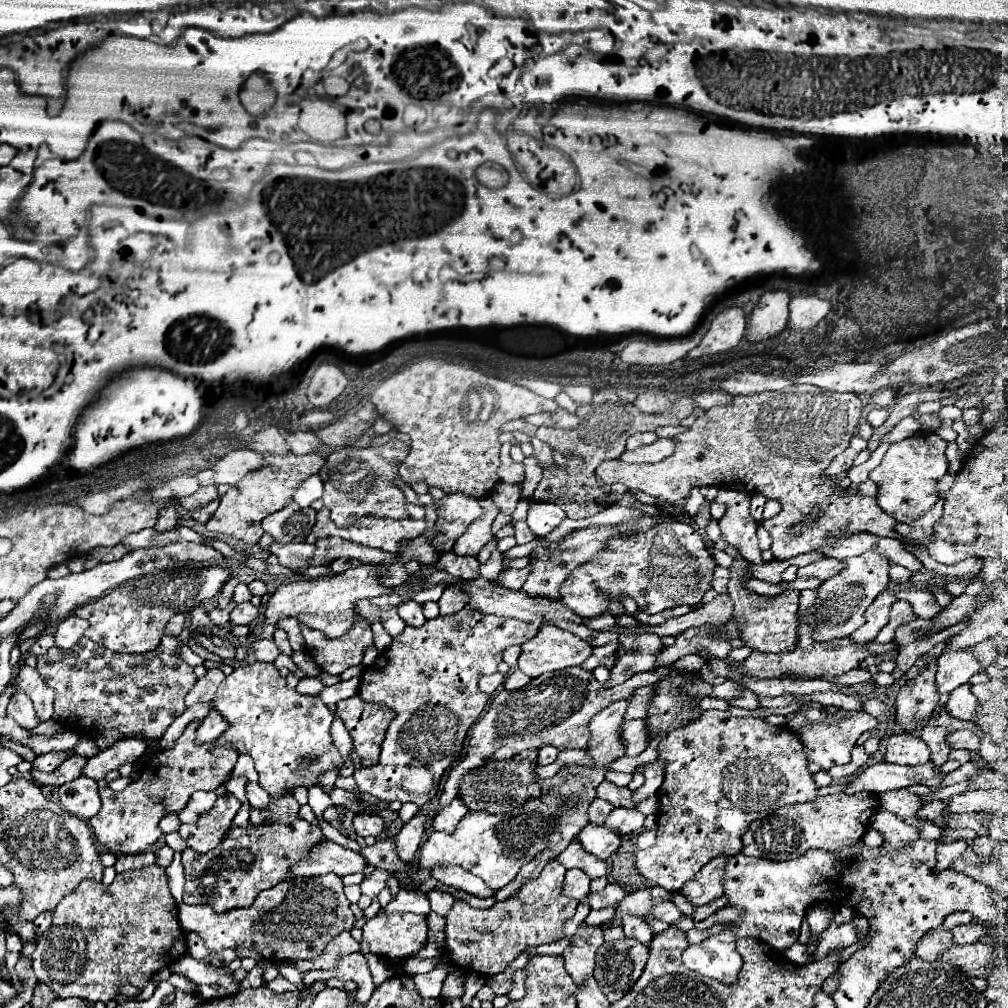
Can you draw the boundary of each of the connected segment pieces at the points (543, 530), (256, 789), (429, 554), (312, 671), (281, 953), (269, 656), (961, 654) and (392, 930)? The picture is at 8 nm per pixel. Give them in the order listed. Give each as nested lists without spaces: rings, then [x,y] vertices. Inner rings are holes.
[[[538,502],[528,508],[526,522],[536,536],[548,536],[564,518],[566,518],[566,512],[560,506]]]
[[[248,782],[246,784],[246,794],[248,794],[248,800],[250,800],[250,806],[252,808],[258,808],[258,810],[264,810],[264,808],[268,808],[268,804],[270,804],[270,796],[260,788],[260,784],[258,782]]]
[[[433,503],[428,504],[424,507],[425,521],[426,521],[426,532],[418,538],[414,538],[408,546],[402,548],[402,560],[408,562],[412,558],[420,560],[422,564],[436,564],[438,558],[440,558],[440,552],[436,550],[434,546],[435,538],[435,523],[437,521],[436,508]]]
[[[300,650],[300,652],[292,652],[292,662],[294,662],[300,670],[304,670],[308,676],[318,676],[318,674],[320,674],[316,662],[314,662],[304,650]]]
[[[336,874],[296,878],[296,884],[294,880],[286,880],[274,888],[262,890],[250,908],[232,908],[216,914],[208,904],[180,904],[178,910],[182,928],[196,930],[210,952],[248,948],[270,962],[314,960],[322,956],[326,944],[340,932],[352,930],[356,920],[344,896],[344,884]]]
[[[264,638],[264,640],[256,640],[254,642],[254,656],[256,656],[256,660],[260,660],[260,662],[274,662],[278,654],[280,654],[280,650],[276,648],[272,638],[270,640]]]
[[[946,650],[944,654],[940,654],[938,662],[938,672],[936,672],[936,684],[938,690],[944,692],[952,692],[958,686],[966,684],[974,674],[978,674],[982,670],[980,660],[968,650]]]
[[[380,912],[362,926],[362,942],[386,962],[402,962],[426,944],[426,930],[426,916]]]

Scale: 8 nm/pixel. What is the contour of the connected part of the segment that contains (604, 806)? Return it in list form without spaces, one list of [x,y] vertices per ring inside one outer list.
[[[594,798],[594,802],[592,802],[590,808],[588,808],[590,822],[594,822],[594,824],[604,824],[606,818],[608,818],[608,814],[612,812],[612,808],[614,808],[614,806],[610,806],[610,802],[600,800],[600,798]]]

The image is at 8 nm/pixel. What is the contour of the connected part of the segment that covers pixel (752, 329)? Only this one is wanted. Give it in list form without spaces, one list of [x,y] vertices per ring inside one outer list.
[[[766,292],[746,320],[744,338],[748,342],[764,342],[780,334],[786,328],[788,302],[790,302],[788,292]]]

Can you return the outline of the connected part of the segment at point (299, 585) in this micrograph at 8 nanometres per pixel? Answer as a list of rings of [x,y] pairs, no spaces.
[[[356,566],[348,568],[342,574],[332,574],[328,578],[316,578],[316,580],[300,580],[286,586],[280,586],[268,600],[264,620],[252,628],[254,634],[262,634],[268,624],[278,626],[284,618],[296,618],[300,624],[306,624],[308,628],[322,630],[326,636],[336,638],[342,636],[358,618],[358,612],[354,610],[354,602],[360,598],[374,598],[382,594],[392,594],[392,588],[386,588],[378,582],[378,574],[384,570],[376,570],[372,566]]]

